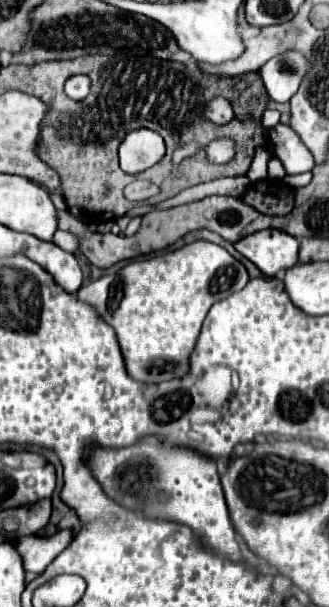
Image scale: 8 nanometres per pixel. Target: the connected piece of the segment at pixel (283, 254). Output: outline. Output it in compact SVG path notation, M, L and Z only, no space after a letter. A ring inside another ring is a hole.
M278 229L256 231L234 243L234 249L250 259L266 277L292 267L298 261L298 247L296 237Z

